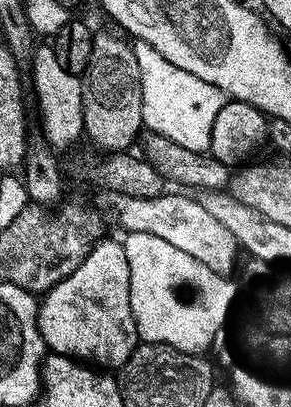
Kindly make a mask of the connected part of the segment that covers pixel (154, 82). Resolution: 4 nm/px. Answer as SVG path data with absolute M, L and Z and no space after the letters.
M136 40L132 47L138 61L144 128L148 132L161 133L185 149L208 152L211 147L213 122L227 102L224 92L166 61L151 45Z

